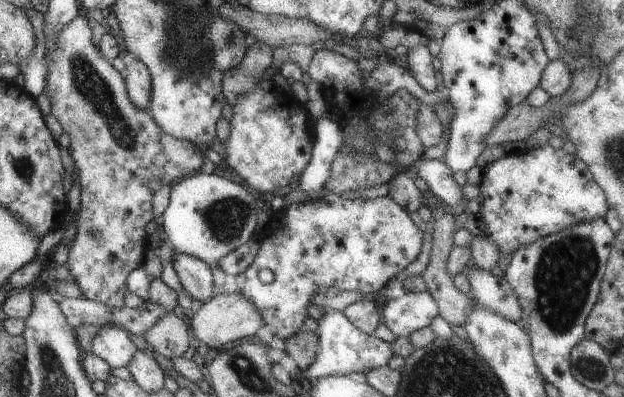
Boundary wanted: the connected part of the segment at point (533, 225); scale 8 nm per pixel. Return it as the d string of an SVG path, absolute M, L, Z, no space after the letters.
M548 144L523 152L505 153L483 167L482 181L477 186L482 195L482 205L477 213L484 223L483 235L494 243L500 257L512 255L518 247L526 247L550 233L592 221L596 217L604 218L607 209L604 192L596 185L588 167L574 154L568 154L562 148L554 149Z

